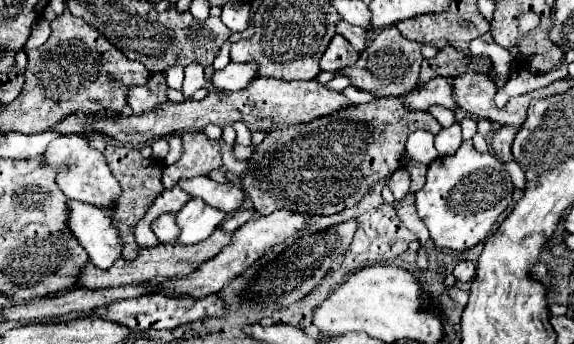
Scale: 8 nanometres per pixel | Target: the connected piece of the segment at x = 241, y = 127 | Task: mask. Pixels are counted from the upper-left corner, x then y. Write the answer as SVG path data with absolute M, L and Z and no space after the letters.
M237 121L233 124L233 128L236 131L235 145L250 146L252 145L252 134L248 130L247 126L242 121Z

